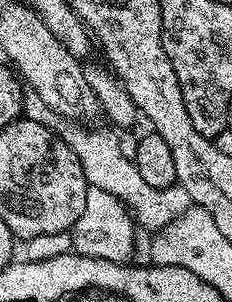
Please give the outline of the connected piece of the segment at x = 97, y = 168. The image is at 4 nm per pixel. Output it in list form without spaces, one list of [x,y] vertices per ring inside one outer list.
[[[63,122],[63,125],[57,128],[57,132],[73,150],[73,154],[77,154],[88,185],[115,195],[128,211],[137,217],[138,223],[143,223],[148,228],[148,233],[154,234],[159,229],[169,226],[169,222],[176,220],[186,208],[192,207],[189,194],[181,187],[149,186],[149,182],[141,178],[135,162],[121,156],[121,151],[118,150],[119,136],[114,131],[102,132],[101,129],[95,128],[90,132],[89,129],[78,128],[75,124],[78,123]]]

